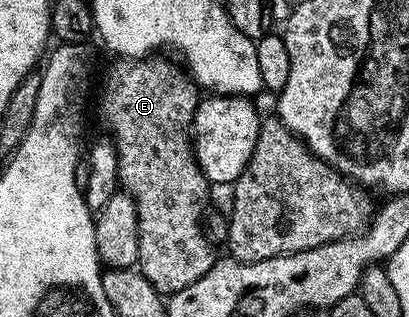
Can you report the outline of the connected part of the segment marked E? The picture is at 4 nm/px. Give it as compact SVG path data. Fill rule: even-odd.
M164 56L116 60L100 90L100 118L108 125L107 133L116 144L123 193L131 194L138 208L138 269L161 296L171 296L206 276L218 254L212 251L213 243L204 233L210 183L192 152L192 121L201 95L195 81L183 69L180 71L174 63L160 57Z

